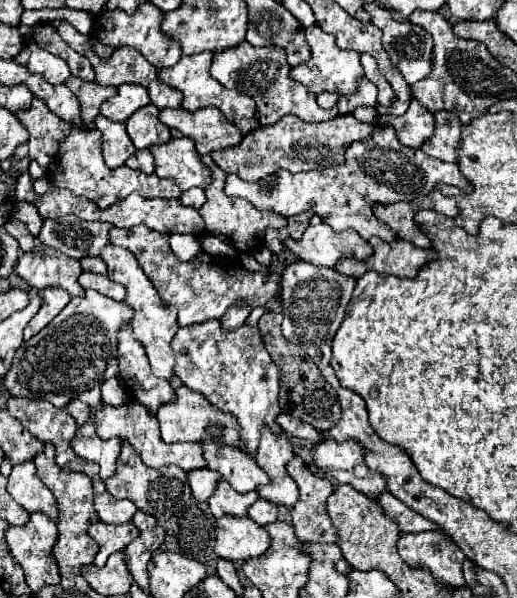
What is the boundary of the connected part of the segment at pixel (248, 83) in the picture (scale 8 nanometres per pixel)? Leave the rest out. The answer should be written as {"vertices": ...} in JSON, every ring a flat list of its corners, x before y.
{"vertices":[[246,41,238,47,230,47,222,53,214,53,214,61,210,67,210,75,216,81,220,81,224,87,238,89,240,93,254,97,254,101,258,105,260,125,272,125,288,113,298,115,302,121,310,121,310,123,328,121,328,119,338,117,338,107,322,109,316,103,316,97,312,97,304,85,300,85,298,81,294,81,290,77,290,71,292,71,292,67,288,65,286,49,282,49,282,47,254,47]]}

